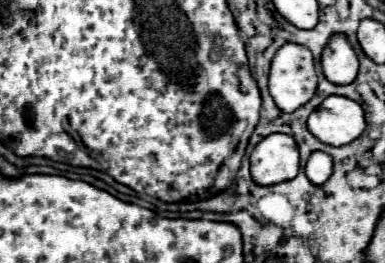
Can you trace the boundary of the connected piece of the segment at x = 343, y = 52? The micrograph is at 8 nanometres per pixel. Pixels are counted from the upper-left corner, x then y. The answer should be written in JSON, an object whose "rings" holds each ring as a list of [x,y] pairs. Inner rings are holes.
{"rings":[[[333,35],[333,39],[329,39],[321,57],[321,67],[323,75],[335,85],[349,85],[355,81],[359,61],[345,35]]]}

